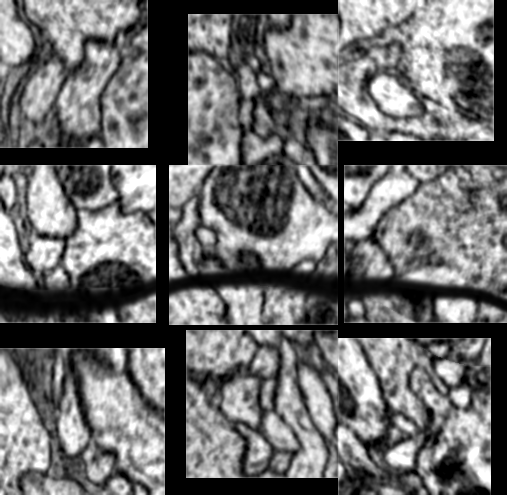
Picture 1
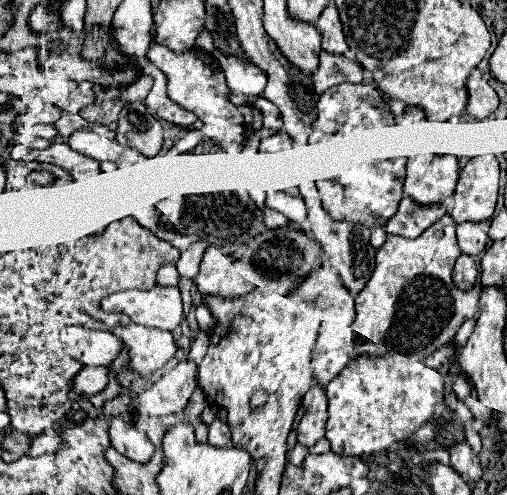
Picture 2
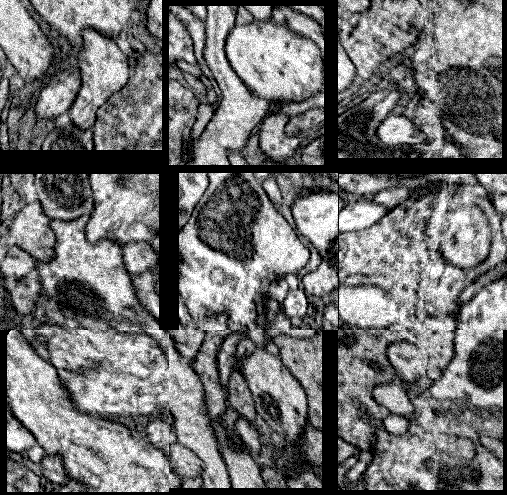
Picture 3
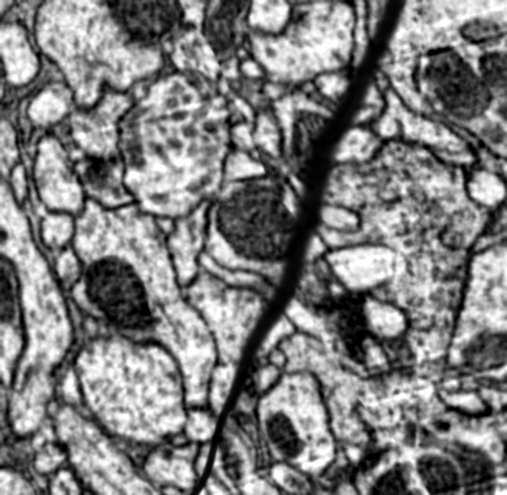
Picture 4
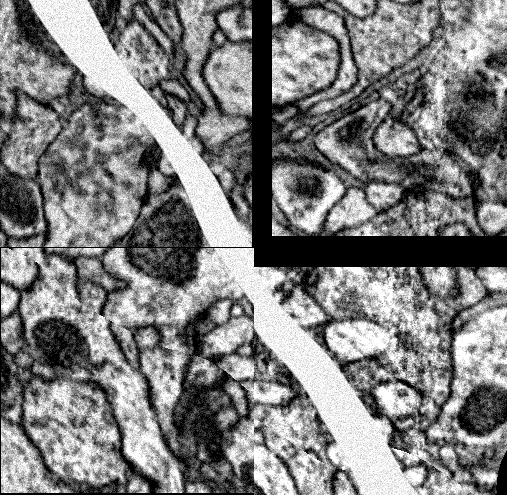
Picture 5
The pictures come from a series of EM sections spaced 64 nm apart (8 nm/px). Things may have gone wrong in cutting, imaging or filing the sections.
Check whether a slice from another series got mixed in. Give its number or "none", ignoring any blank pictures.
none

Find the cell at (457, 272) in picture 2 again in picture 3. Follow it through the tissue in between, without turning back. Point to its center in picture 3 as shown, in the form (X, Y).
(24, 294)

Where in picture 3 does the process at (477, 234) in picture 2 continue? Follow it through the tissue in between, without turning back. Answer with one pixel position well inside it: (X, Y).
(18, 264)

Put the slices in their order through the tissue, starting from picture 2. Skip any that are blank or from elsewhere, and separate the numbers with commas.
2, 4, 1, 5, 3

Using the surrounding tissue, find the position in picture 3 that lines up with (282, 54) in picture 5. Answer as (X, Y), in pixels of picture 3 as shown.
(275, 53)

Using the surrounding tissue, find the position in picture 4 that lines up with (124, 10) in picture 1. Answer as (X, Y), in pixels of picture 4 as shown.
(147, 55)

